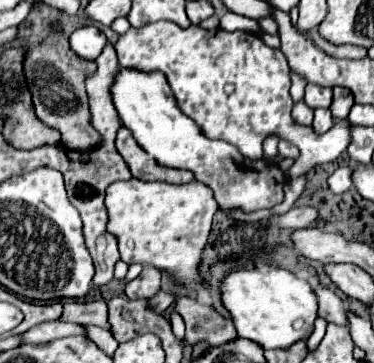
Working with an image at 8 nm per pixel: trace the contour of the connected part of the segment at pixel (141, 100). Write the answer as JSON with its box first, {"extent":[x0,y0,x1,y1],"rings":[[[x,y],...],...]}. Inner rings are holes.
{"extent":[112,70,286,212],"rings":[[[120,70],[120,74],[116,76],[116,82],[112,86],[112,100],[114,106],[122,118],[122,124],[132,132],[132,136],[136,138],[136,142],[160,164],[160,166],[168,166],[168,168],[182,168],[182,170],[190,170],[198,182],[206,184],[208,188],[212,188],[214,198],[220,206],[220,210],[228,212],[228,210],[242,210],[242,212],[256,212],[256,210],[264,210],[264,208],[272,208],[276,204],[282,202],[284,198],[284,184],[286,184],[286,176],[284,172],[274,164],[266,162],[266,160],[250,160],[244,158],[234,146],[230,146],[228,142],[222,140],[208,140],[196,126],[194,120],[186,118],[176,104],[176,98],[166,82],[166,78],[162,78],[162,74],[138,74],[138,70]]]}

